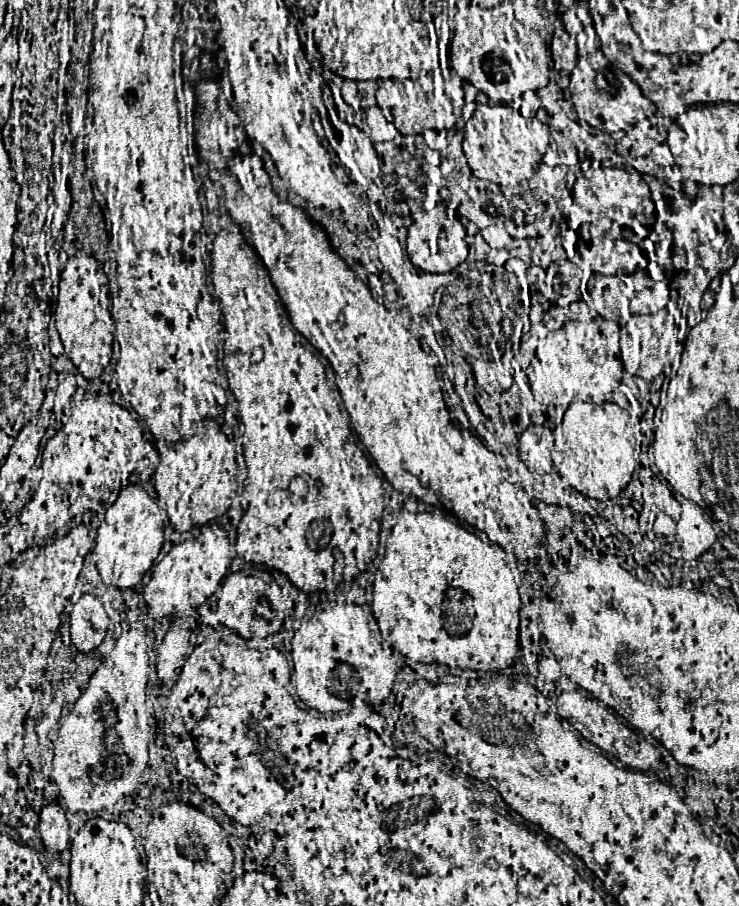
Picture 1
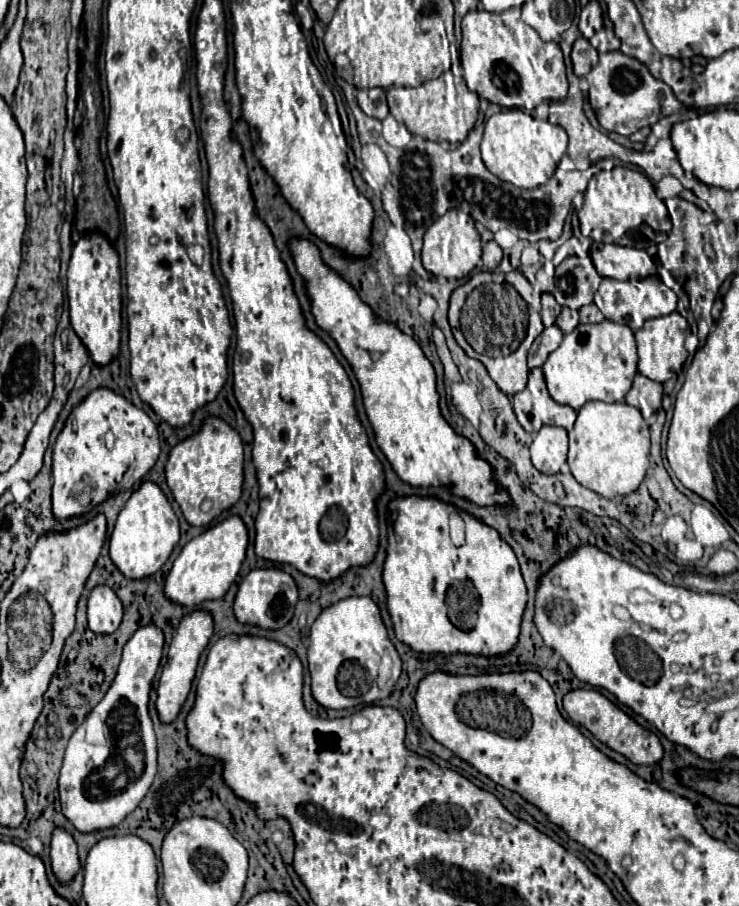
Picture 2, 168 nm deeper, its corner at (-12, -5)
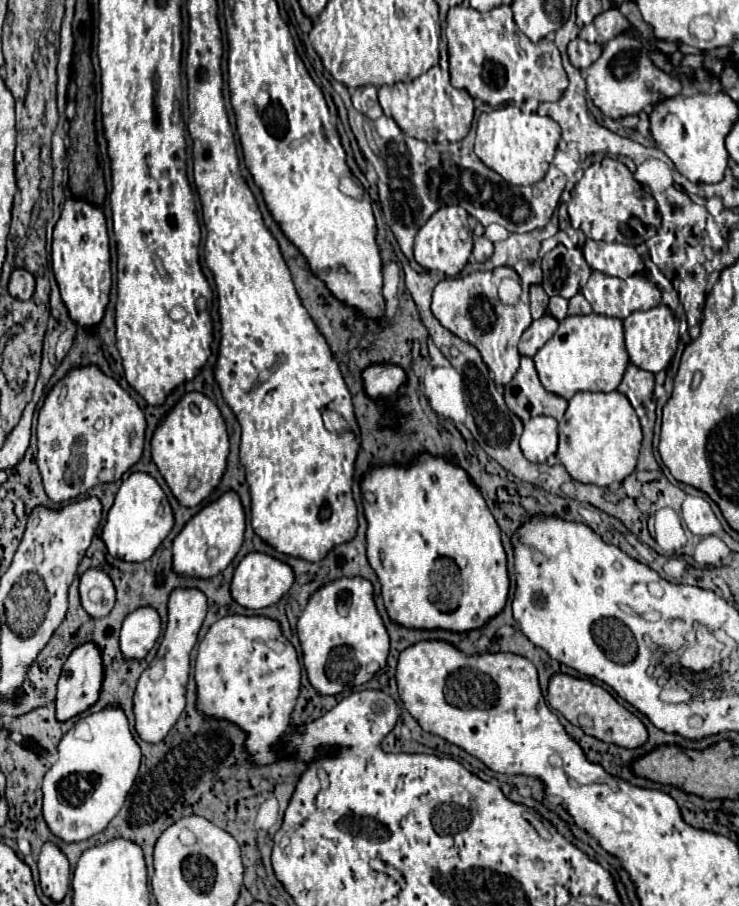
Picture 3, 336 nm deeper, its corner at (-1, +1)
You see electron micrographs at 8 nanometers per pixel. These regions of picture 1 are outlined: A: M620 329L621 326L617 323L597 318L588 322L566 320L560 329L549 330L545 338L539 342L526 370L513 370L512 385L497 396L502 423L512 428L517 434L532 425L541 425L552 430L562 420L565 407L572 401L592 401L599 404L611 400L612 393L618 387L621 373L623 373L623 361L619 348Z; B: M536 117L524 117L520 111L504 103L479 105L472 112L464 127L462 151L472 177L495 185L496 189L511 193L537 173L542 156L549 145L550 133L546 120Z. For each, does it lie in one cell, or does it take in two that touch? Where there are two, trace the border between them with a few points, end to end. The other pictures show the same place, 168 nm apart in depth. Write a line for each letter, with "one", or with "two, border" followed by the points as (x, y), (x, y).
A: two, border (525, 370), (524, 373), (528, 386), (536, 401), (564, 408)
B: one

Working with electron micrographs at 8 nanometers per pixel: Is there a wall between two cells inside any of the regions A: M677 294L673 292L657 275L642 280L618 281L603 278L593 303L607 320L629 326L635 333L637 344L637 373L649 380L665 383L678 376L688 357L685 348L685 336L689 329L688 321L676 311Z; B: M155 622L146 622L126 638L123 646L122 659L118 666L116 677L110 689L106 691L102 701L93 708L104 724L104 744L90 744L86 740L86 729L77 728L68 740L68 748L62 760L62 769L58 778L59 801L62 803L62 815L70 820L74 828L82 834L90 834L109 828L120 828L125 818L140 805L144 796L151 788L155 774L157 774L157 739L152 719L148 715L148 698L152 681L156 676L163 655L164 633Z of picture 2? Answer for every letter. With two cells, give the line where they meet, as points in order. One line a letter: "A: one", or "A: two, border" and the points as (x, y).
A: two, border (675, 311), (648, 318), (634, 332)
B: one

